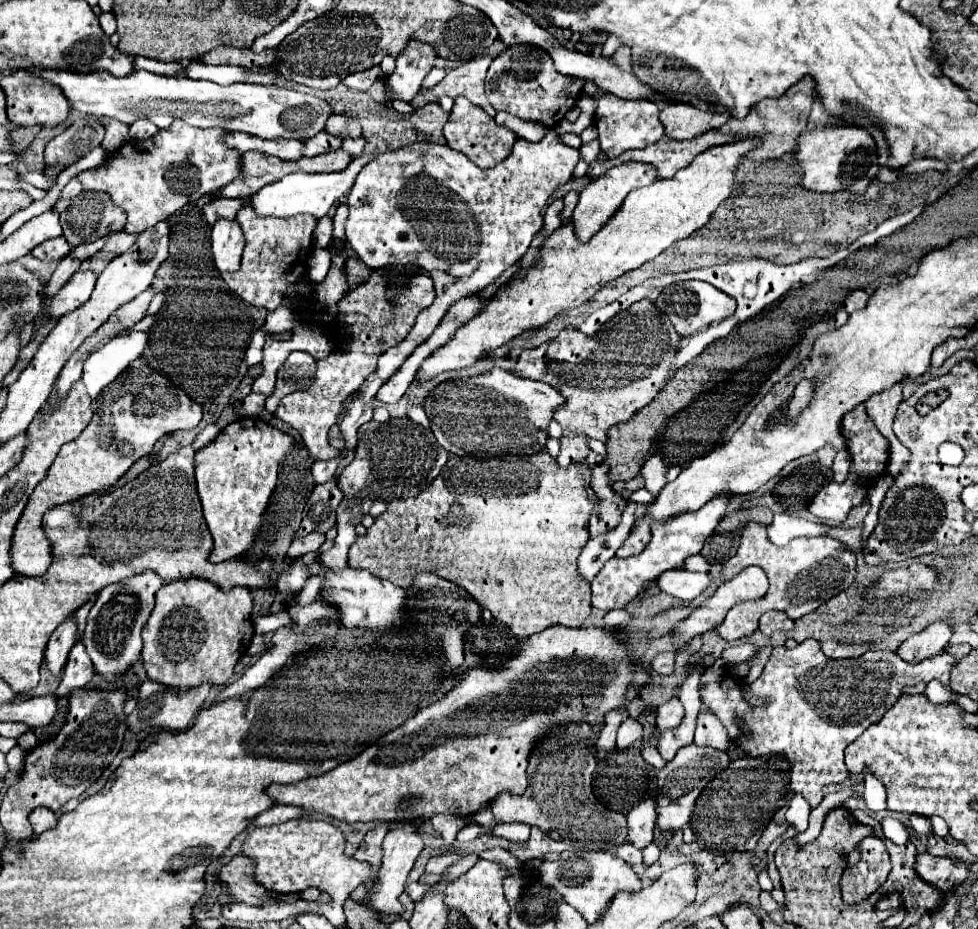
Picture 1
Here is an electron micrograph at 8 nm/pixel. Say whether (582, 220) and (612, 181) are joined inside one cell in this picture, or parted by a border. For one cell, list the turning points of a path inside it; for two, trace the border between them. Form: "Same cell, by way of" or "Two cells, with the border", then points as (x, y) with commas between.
Same cell, by way of (589, 210), (603, 202)

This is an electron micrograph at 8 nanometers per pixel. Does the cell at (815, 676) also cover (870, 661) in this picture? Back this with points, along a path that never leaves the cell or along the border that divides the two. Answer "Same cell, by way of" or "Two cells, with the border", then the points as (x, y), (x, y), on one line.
Same cell, by way of (842, 663)

